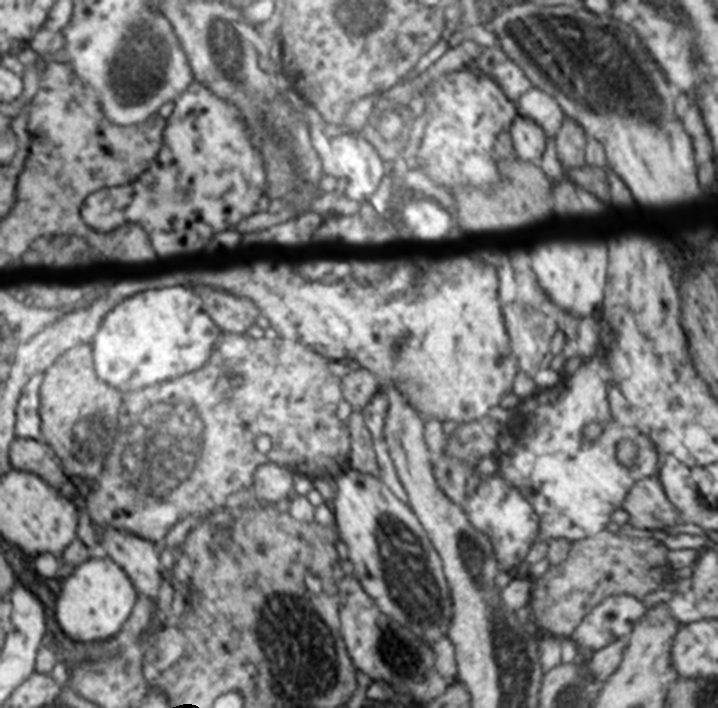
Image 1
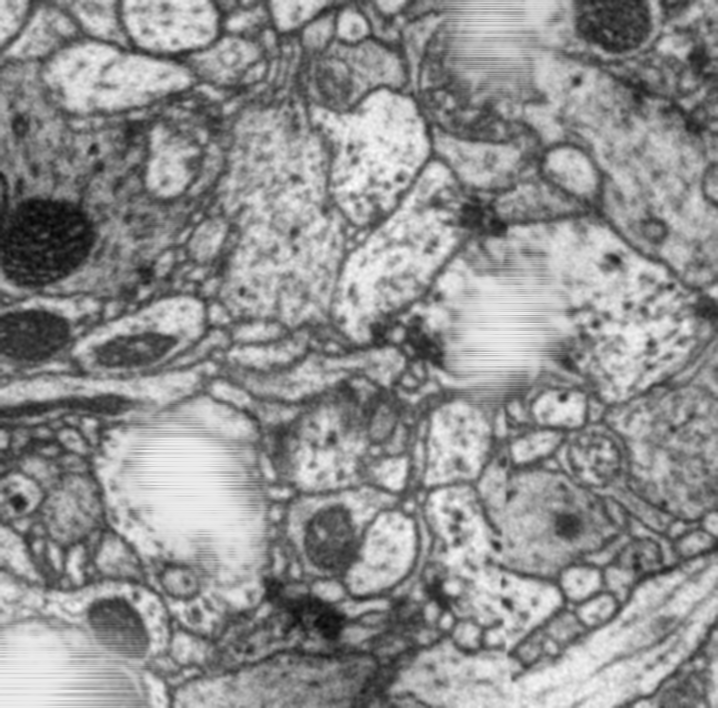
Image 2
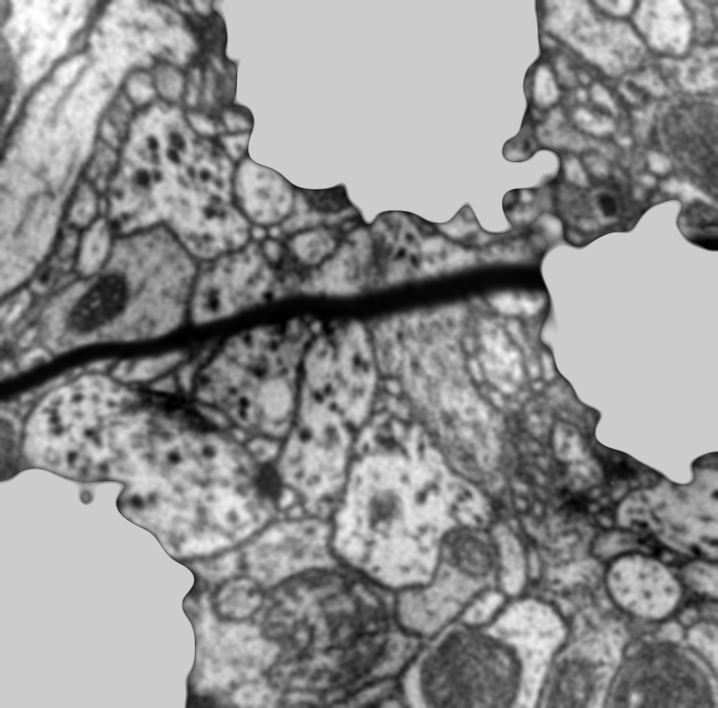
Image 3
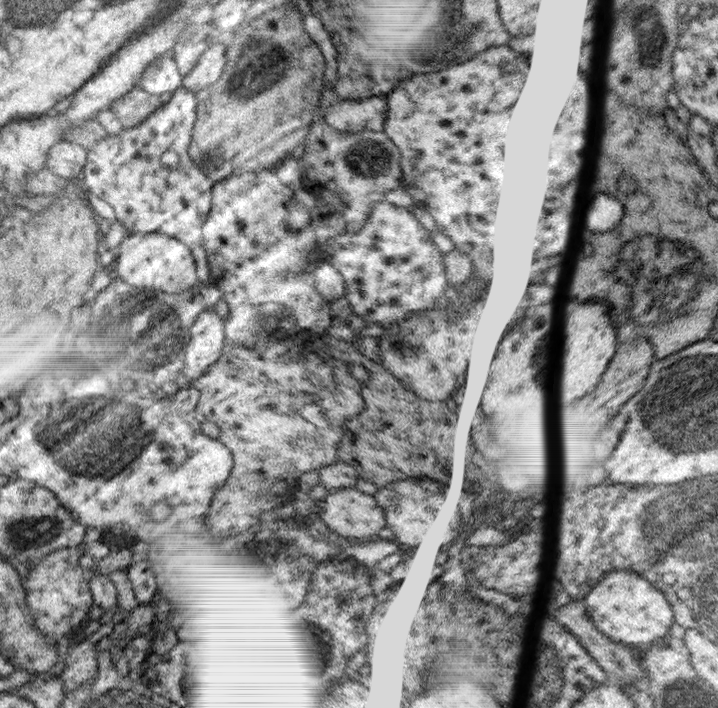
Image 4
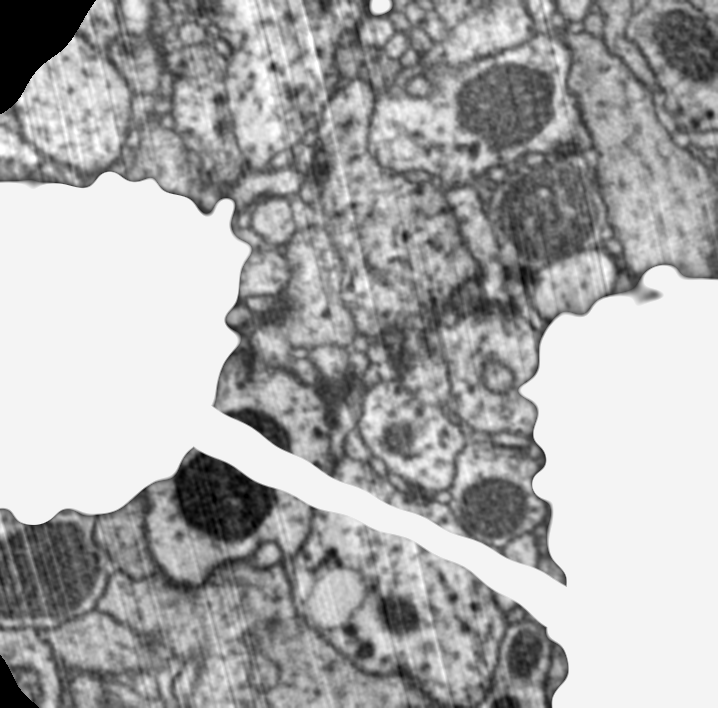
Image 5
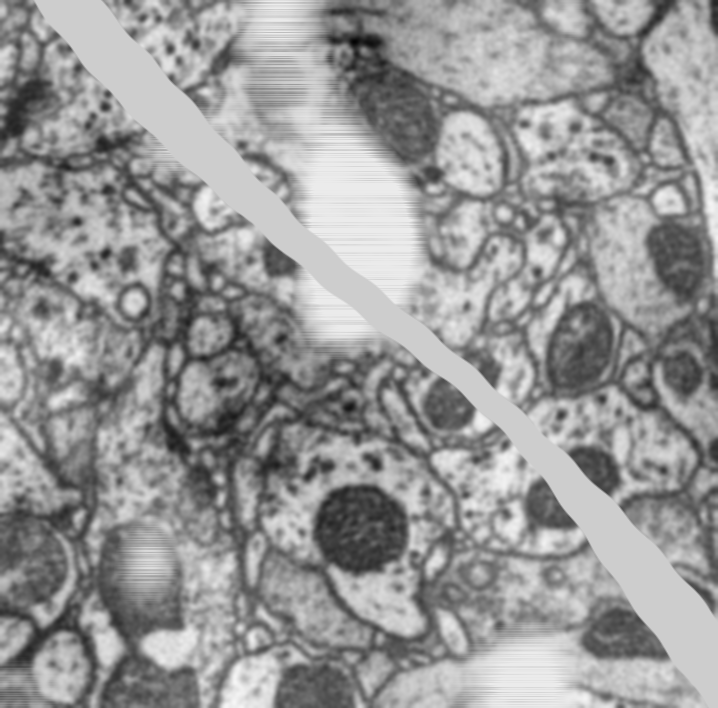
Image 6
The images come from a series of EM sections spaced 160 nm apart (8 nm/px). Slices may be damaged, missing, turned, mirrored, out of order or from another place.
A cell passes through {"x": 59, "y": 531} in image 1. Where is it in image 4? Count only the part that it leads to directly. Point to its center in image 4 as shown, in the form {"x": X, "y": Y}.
{"x": 696, "y": 417}

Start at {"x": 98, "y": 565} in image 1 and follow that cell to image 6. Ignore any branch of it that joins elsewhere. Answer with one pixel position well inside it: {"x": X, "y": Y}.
{"x": 60, "y": 670}

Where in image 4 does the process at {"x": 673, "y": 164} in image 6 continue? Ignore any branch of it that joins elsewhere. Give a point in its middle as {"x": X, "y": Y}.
{"x": 162, "y": 77}

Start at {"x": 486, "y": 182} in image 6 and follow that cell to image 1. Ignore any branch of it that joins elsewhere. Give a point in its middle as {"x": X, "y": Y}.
{"x": 567, "y": 259}

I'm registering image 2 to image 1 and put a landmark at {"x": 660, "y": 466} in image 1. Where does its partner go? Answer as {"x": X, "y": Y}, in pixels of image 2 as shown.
{"x": 159, "y": 600}

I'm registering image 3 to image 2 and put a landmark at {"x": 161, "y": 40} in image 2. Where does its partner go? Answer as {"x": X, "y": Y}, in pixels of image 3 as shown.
{"x": 633, "y": 554}

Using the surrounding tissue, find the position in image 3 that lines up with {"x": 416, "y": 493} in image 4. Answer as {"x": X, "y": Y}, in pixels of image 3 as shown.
{"x": 462, "y": 335}

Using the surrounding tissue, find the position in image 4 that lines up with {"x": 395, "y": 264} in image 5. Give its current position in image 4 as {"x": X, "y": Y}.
{"x": 283, "y": 381}

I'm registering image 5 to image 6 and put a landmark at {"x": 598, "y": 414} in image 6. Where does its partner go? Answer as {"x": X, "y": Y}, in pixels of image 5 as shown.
{"x": 454, "y": 586}

